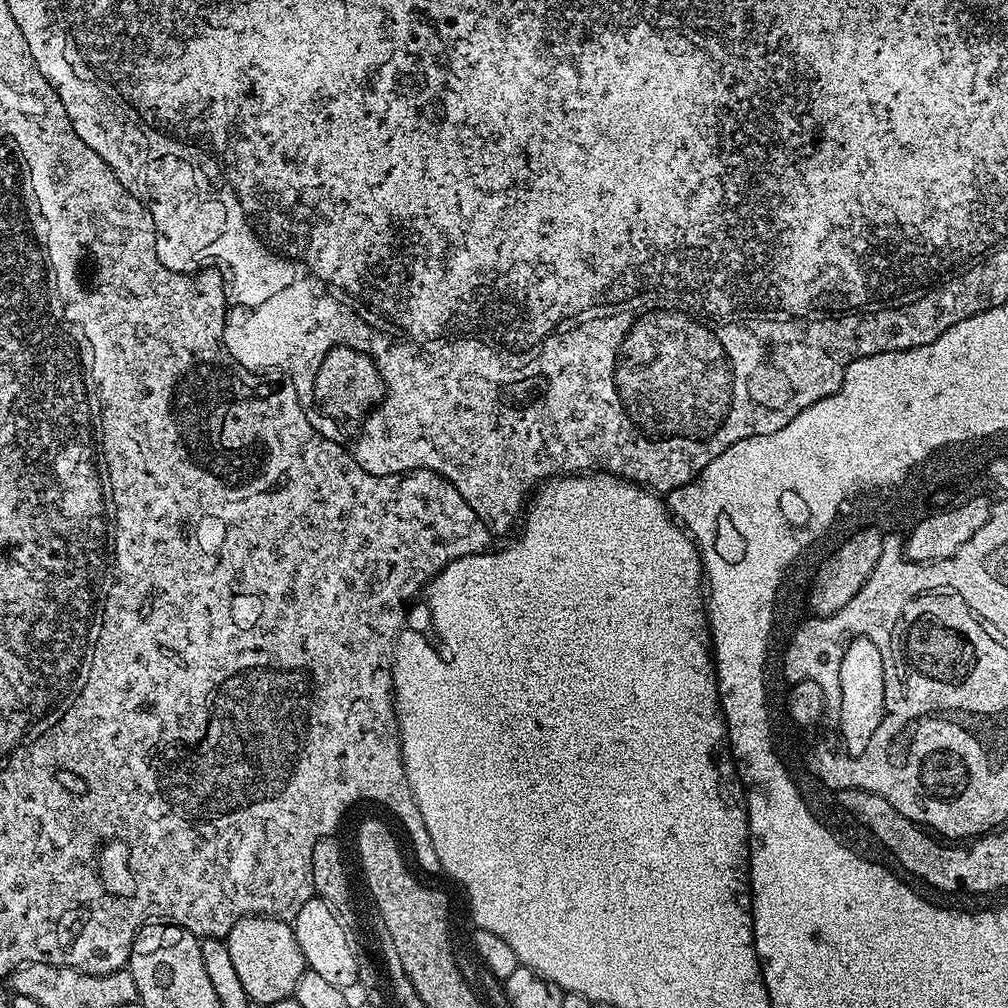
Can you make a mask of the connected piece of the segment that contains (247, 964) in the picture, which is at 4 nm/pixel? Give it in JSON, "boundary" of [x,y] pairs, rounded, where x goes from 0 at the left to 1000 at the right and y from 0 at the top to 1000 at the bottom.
{"boundary":[[[241,909],[239,913],[232,915],[222,934],[249,995],[269,998],[293,985],[295,974],[305,961],[305,956],[295,937],[293,920],[285,912]]]}

